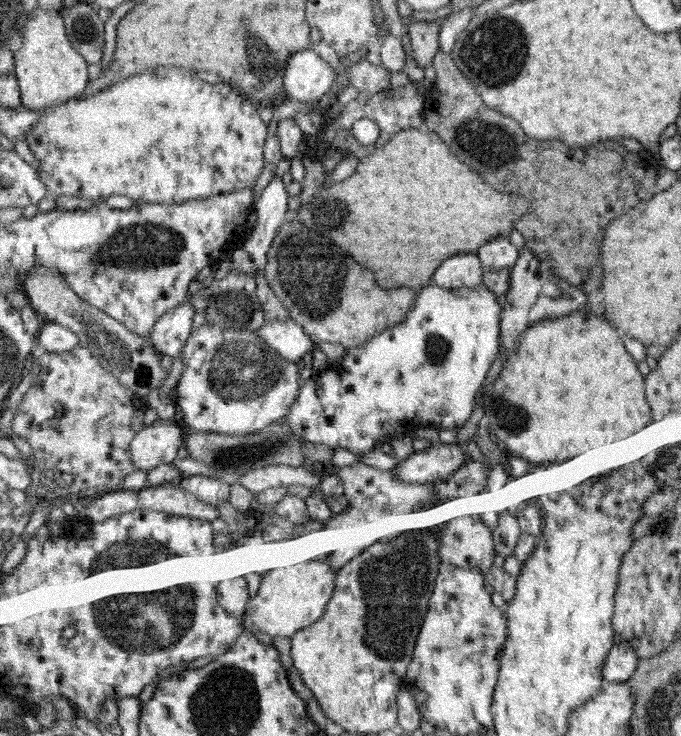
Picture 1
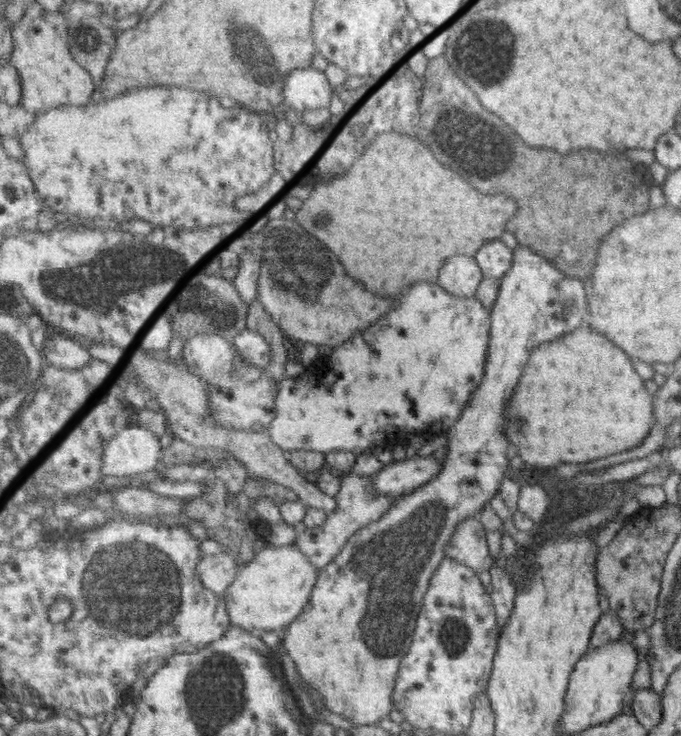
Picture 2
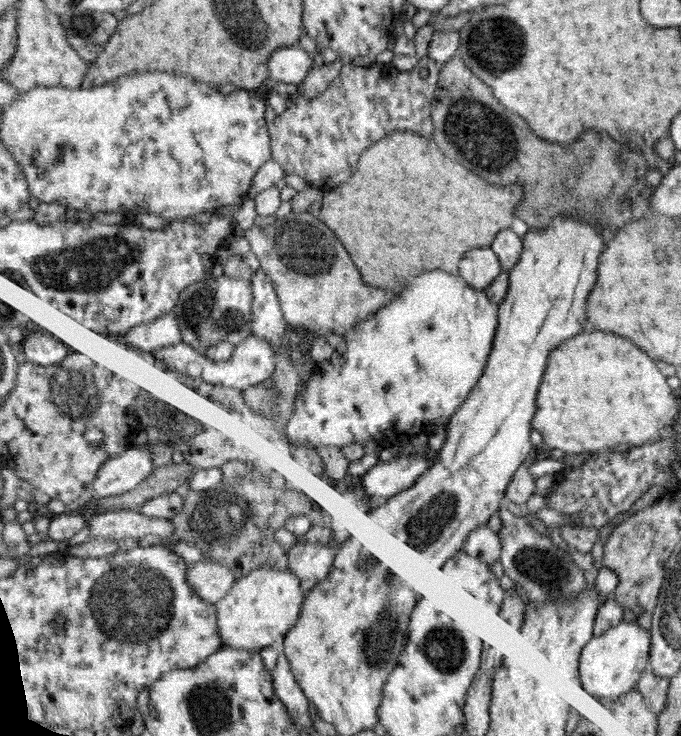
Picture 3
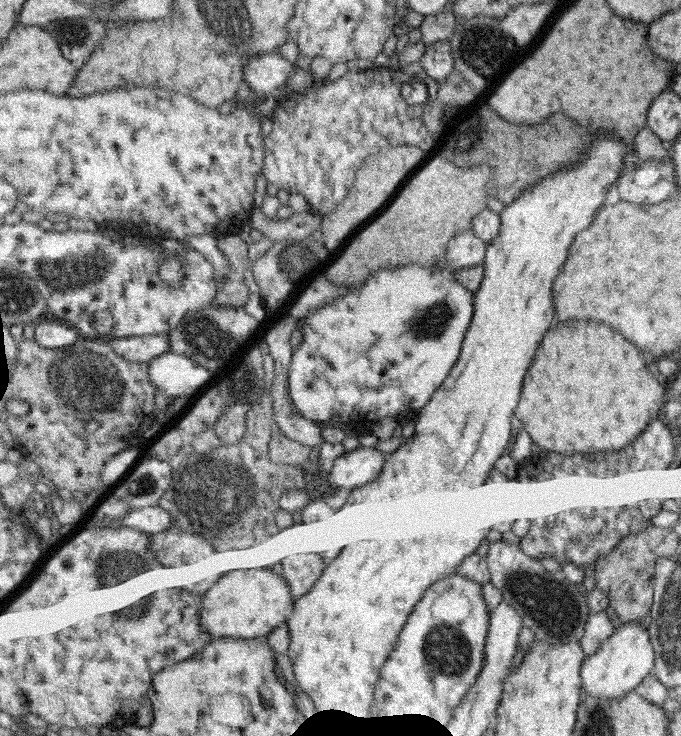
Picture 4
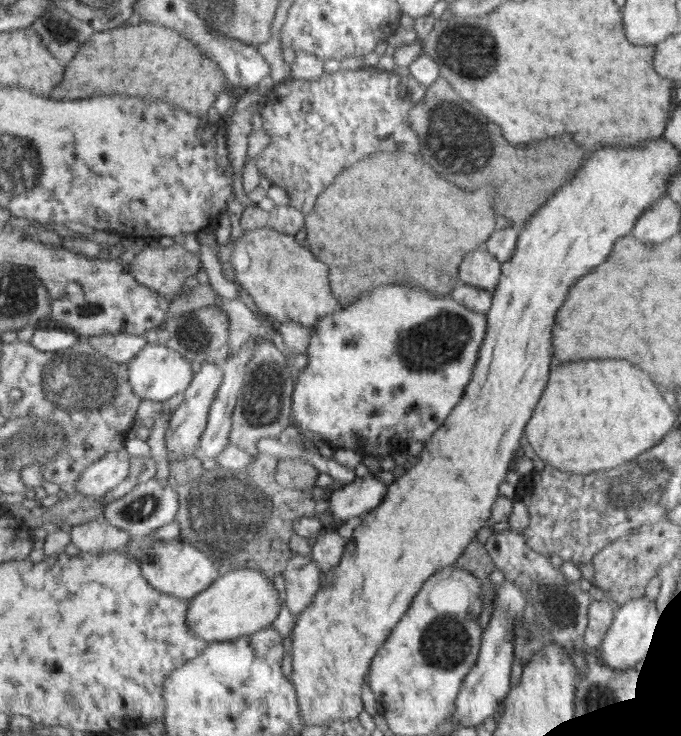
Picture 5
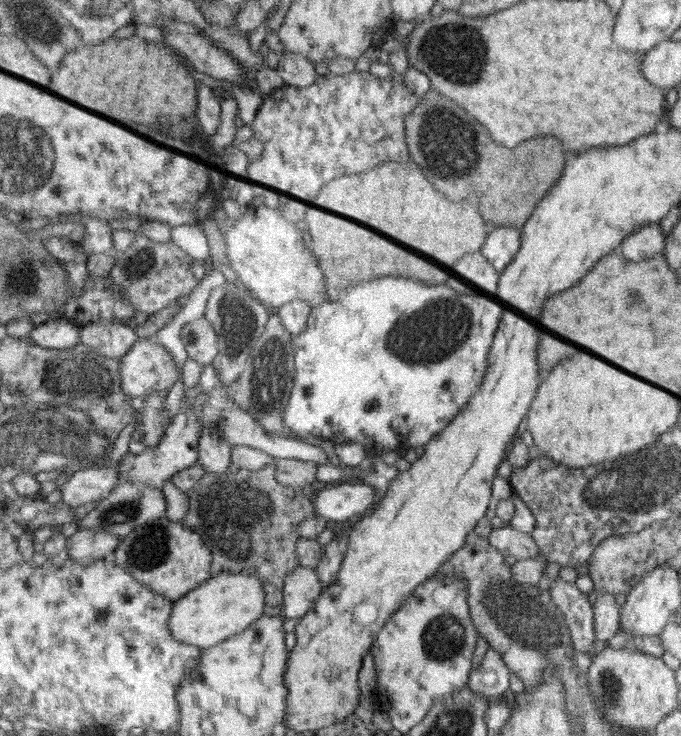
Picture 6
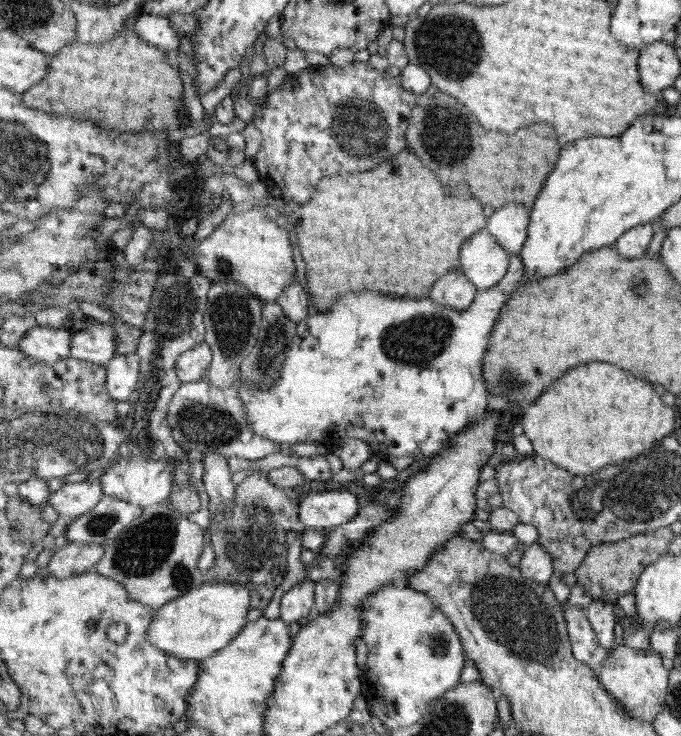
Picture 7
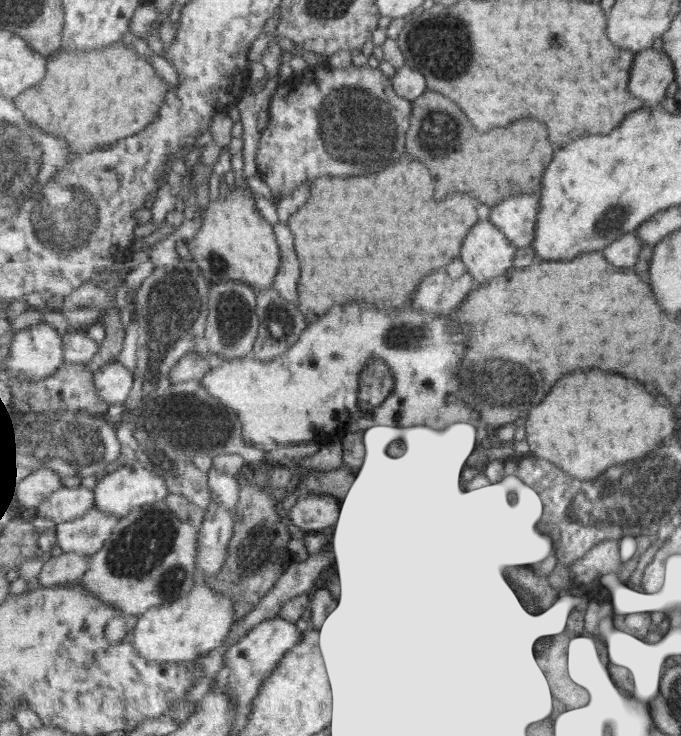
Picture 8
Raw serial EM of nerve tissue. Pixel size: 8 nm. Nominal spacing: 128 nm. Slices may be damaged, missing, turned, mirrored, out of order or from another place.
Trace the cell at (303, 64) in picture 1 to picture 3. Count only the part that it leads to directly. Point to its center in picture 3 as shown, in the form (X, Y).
(292, 64)

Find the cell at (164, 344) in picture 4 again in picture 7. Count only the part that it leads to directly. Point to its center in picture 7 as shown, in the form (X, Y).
(97, 344)

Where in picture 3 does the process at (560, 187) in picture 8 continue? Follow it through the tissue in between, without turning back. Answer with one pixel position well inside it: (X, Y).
(353, 627)

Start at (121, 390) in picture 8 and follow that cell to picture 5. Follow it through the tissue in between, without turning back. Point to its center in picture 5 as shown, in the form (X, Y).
(159, 372)

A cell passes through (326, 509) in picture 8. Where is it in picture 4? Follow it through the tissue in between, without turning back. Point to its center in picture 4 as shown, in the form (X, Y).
(361, 466)

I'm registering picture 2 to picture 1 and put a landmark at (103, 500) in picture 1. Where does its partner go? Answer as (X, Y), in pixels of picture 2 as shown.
(95, 500)

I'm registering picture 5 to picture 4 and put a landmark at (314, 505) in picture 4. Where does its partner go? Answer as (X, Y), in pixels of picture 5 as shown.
(325, 525)

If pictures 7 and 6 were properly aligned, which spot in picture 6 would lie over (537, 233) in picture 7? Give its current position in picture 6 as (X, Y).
(531, 245)

